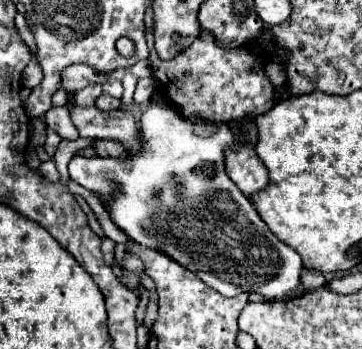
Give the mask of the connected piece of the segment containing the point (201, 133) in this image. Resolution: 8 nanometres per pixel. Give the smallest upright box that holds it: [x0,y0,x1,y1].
[69,95,305,301]

